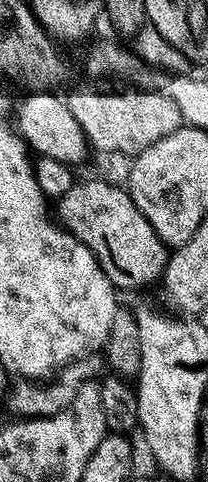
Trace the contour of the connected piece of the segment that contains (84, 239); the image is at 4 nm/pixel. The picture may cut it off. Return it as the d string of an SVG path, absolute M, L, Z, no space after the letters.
M79 180L68 195L57 198L56 217L63 229L92 251L115 290L142 289L153 281L155 284L166 272L168 246L152 231L152 223L144 219L123 186L121 189L110 181Z

